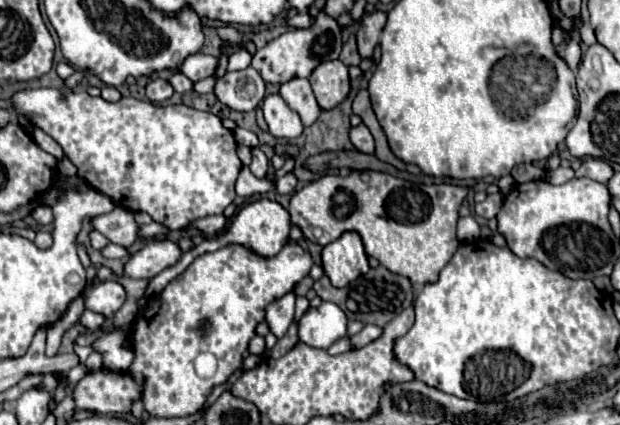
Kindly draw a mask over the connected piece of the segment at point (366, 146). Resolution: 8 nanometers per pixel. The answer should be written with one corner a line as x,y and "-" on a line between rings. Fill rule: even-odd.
360,124
358,128
350,130
350,140
352,140
352,144
354,144
354,148
358,152
364,152
364,154
372,154
374,152
372,134
370,134
370,130
364,124

